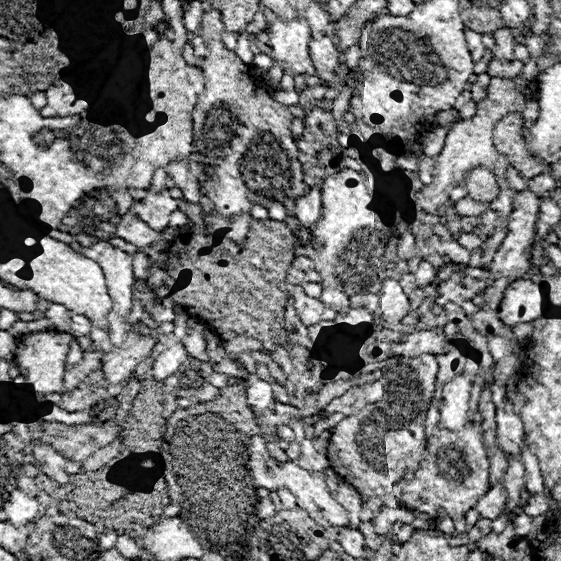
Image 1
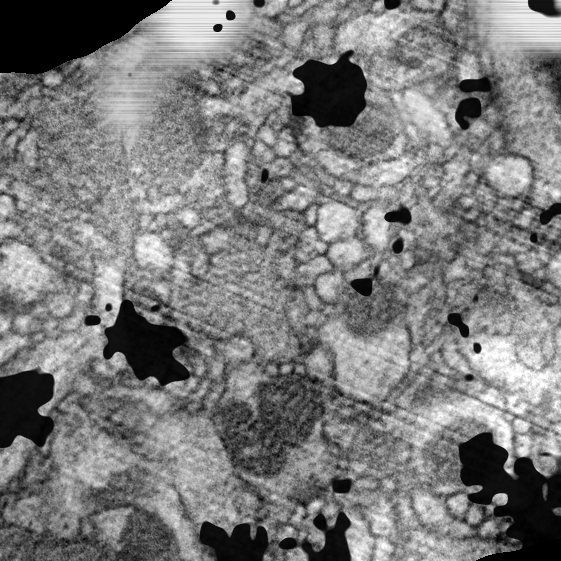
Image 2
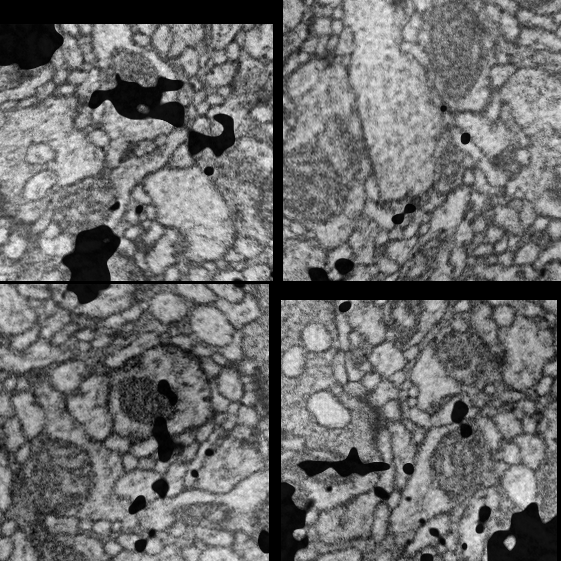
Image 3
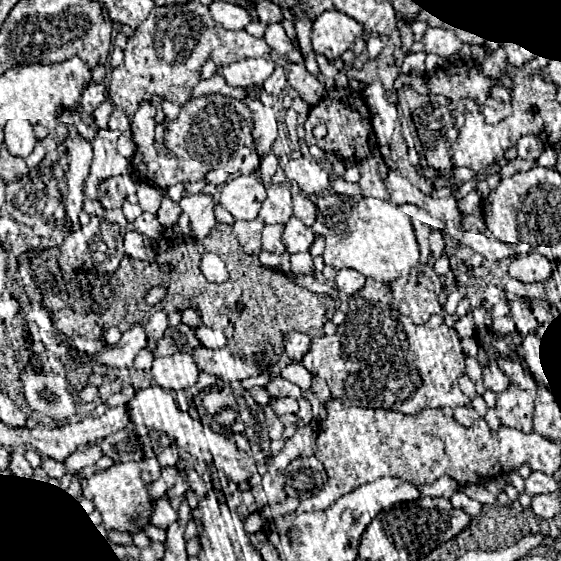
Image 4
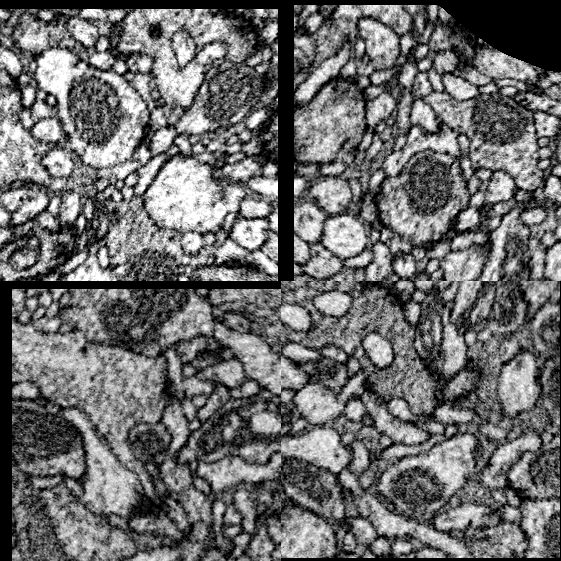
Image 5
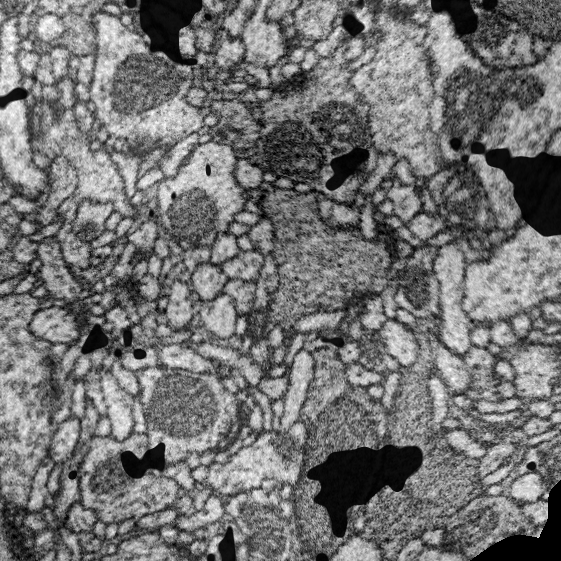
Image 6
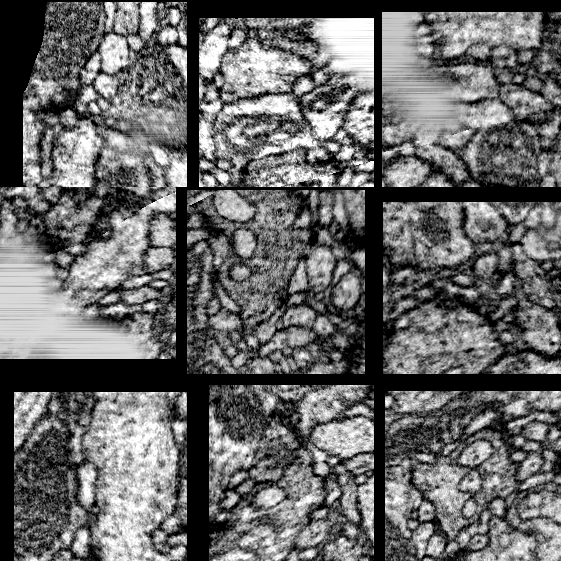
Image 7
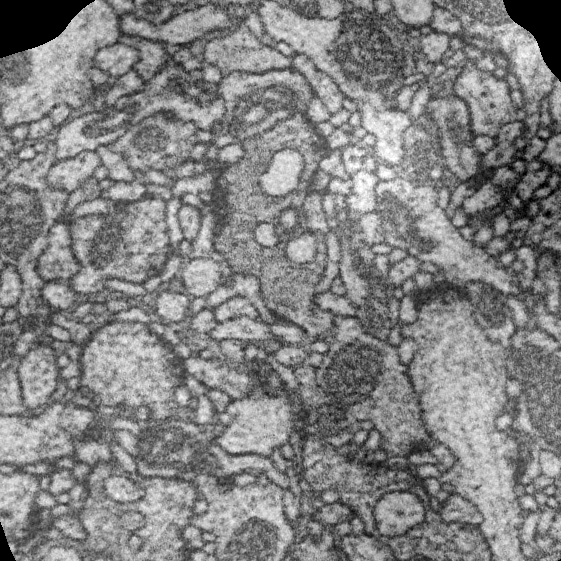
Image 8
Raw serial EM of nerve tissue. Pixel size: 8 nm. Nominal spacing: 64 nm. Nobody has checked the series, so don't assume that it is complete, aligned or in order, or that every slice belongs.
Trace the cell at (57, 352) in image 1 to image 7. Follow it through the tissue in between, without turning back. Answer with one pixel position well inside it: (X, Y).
(75, 154)

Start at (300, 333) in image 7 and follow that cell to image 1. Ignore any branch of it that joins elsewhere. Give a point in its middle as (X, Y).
(337, 300)

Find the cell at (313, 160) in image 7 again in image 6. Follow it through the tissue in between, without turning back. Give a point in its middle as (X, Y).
(301, 373)

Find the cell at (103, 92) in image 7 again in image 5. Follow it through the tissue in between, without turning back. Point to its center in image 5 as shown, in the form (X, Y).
(367, 534)

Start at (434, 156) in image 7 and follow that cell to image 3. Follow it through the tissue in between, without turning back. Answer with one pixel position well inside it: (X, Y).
(129, 463)

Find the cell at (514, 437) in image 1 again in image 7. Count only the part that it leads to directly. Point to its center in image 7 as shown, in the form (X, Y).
(536, 247)

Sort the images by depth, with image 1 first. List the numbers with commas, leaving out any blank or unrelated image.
1, 6, 2, 4, 5, 3, 8, 7

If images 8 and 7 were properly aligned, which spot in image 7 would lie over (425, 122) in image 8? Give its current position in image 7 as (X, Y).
(148, 183)

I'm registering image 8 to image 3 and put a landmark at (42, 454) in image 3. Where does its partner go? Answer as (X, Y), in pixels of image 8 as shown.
(3, 241)

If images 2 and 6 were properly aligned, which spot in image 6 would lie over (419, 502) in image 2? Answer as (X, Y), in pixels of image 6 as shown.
(188, 51)

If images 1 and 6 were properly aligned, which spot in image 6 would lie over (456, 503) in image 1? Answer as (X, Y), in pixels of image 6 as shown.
(114, 512)

